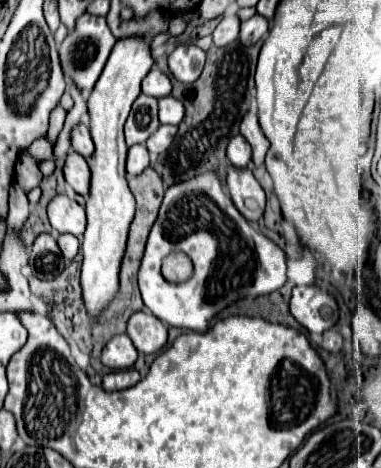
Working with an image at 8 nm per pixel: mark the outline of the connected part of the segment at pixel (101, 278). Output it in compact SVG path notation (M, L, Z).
M141 37L119 39L87 101L91 117L89 127L91 127L91 139L95 143L95 153L89 159L91 189L89 189L89 201L85 205L87 229L81 243L83 251L81 287L83 287L83 301L91 317L99 317L119 289L119 267L125 253L127 229L135 215L135 199L125 179L127 145L123 139L123 125L133 101L141 93L141 81L149 73L151 65L153 57L145 39Z

